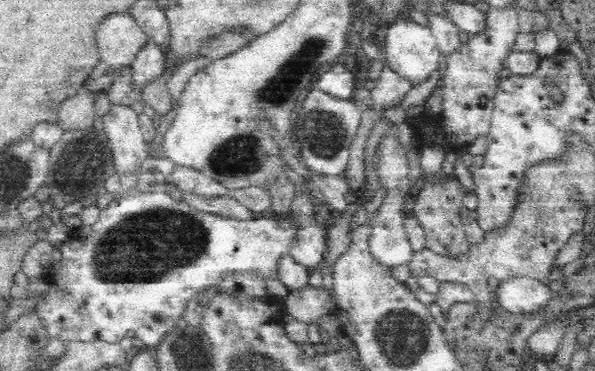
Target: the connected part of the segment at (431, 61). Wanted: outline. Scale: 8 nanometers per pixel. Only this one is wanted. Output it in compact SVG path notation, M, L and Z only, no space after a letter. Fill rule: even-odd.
M399 18L391 20L387 52L390 65L414 85L426 80L438 66L439 51L431 29L414 20L406 21Z

